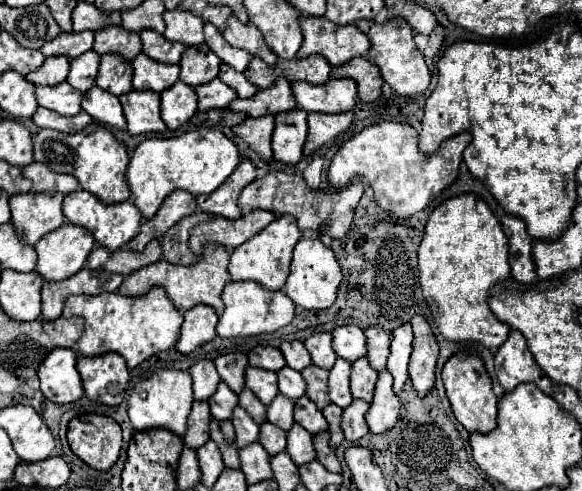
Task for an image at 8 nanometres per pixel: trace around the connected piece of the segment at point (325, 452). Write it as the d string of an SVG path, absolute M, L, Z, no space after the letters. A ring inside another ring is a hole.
M323 431L319 435L313 437L313 445L315 445L315 451L317 451L317 461L331 473L341 473L341 463L335 455L335 451L331 449L329 445L329 433Z

